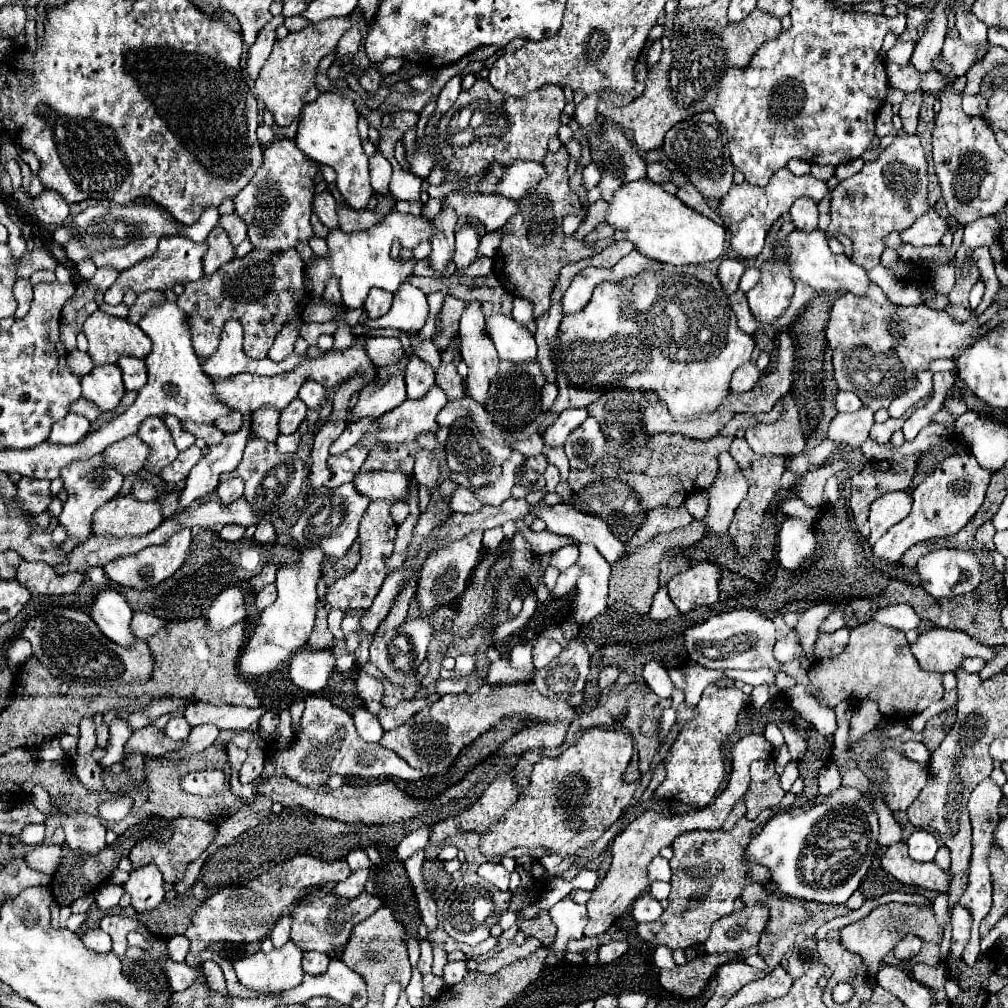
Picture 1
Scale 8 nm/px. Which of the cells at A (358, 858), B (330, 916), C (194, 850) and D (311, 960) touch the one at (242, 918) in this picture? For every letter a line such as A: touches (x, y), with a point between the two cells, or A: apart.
A: touches (348, 865)
B: touches (294, 903)
C: apart
D: apart

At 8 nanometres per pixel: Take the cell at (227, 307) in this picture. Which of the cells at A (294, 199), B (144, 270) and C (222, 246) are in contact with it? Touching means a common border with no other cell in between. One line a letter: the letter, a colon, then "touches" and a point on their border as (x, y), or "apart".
A: touches (273, 249)
B: touches (194, 280)
C: touches (220, 267)

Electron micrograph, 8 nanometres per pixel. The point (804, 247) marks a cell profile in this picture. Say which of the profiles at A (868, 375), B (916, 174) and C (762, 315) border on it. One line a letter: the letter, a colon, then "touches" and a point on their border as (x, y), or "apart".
A: touches (856, 294)
B: touches (857, 264)
C: touches (787, 268)

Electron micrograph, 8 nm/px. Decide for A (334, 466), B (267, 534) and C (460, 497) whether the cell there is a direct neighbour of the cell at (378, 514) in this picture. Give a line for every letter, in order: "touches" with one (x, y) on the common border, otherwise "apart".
A: apart
B: apart
C: apart

